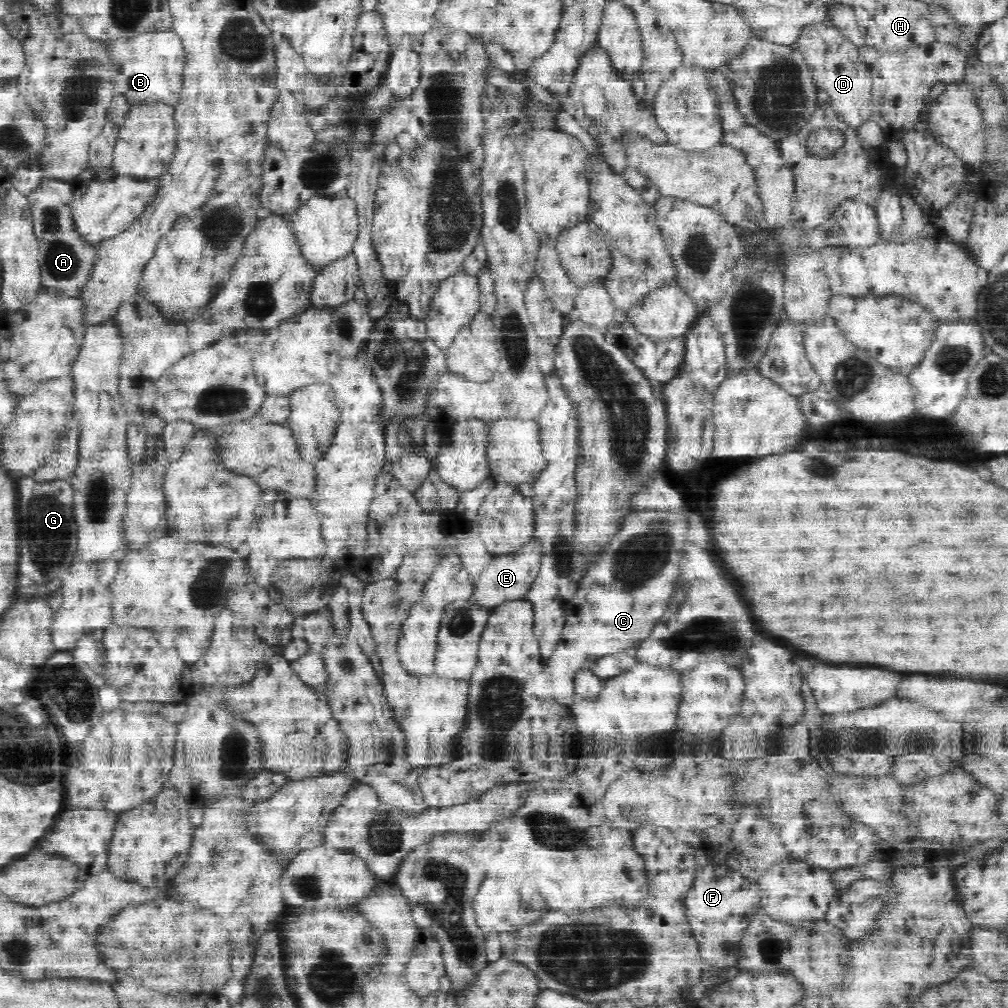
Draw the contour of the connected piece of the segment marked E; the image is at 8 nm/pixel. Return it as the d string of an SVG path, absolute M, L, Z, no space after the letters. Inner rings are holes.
M532 540L511 553L488 554L488 556L490 562L486 562L486 566L474 582L475 587L472 592L476 601L492 610L508 601L526 598L527 592L541 569L540 548L537 546L537 542Z

